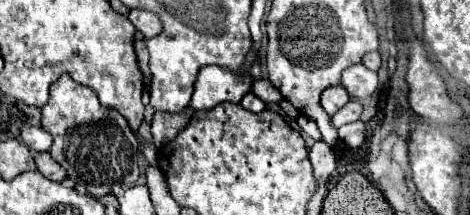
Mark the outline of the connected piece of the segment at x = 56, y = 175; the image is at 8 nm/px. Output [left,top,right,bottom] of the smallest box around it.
[34,152,66,182]

